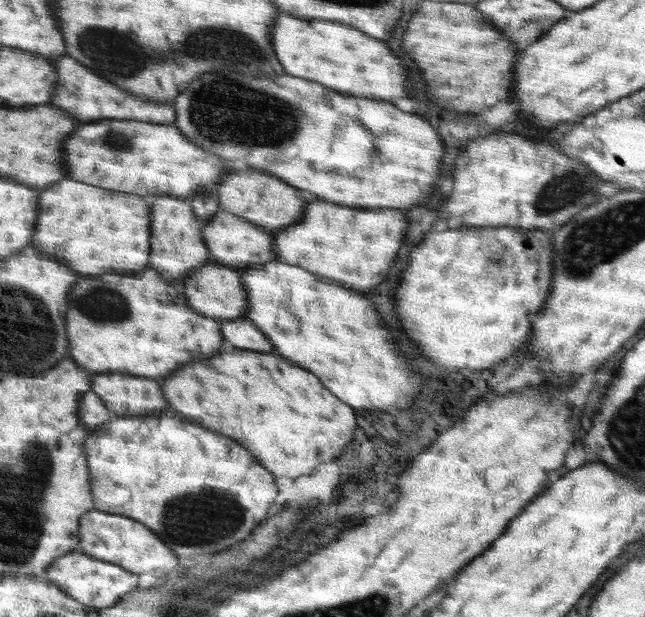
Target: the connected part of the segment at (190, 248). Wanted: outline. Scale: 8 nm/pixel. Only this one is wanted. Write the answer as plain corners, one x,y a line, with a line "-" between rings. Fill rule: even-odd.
154,196
150,210
150,258
149,267
167,277
184,277
188,272
211,263
210,253
204,241
202,222
196,218
188,198

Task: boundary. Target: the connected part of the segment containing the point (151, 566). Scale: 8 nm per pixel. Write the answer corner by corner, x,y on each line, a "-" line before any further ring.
96,508
88,511
80,519
80,552
96,557
98,560
116,563
121,568
136,574
154,572
156,576
168,574
176,564
178,556
160,540
160,537
144,523
122,515

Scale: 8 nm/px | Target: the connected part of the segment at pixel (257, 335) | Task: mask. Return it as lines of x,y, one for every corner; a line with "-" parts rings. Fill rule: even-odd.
246,318
220,319
220,331
226,344
234,344
236,348
244,350
260,350
272,352
272,341

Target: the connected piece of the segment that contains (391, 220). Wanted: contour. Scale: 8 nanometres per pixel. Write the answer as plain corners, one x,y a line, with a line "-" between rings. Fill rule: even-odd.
318,199
312,203
308,202
304,218
300,222
271,233
276,260
302,267
329,282
342,284
356,291
376,286
388,278
388,272
394,266
394,260
398,258
398,251
404,244
408,230
408,218
402,210
368,210

